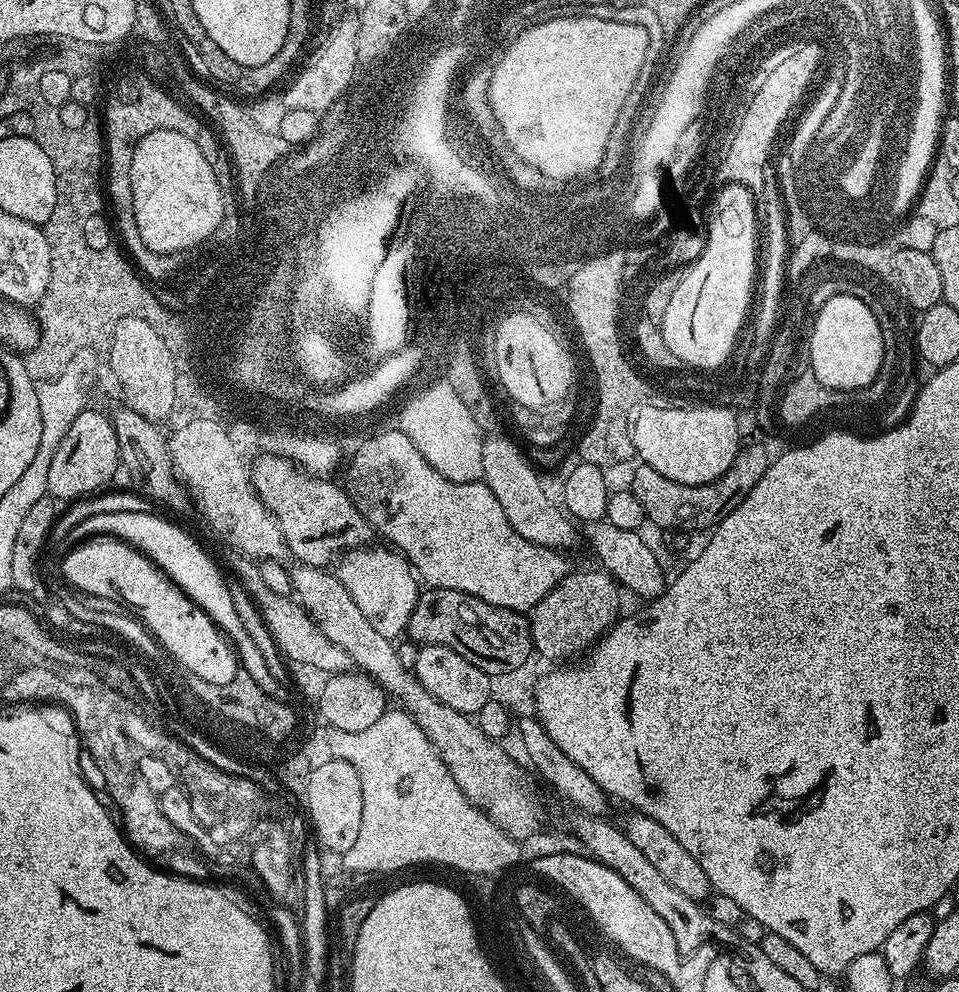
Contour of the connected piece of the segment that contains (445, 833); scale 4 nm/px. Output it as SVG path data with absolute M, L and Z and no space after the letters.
M389 710L374 722L374 726L369 726L367 730L358 730L357 732L337 732L335 730L327 733L329 744L332 747L332 755L335 759L350 762L354 770L358 770L358 782L362 782L362 826L358 829L358 838L350 850L346 850L346 855L351 864L383 864L385 868L394 868L399 864L406 864L414 860L447 860L458 864L461 868L468 868L468 807L472 804L463 793L459 786L449 780L448 773L445 772L443 758L433 748L431 741L428 740L427 734L419 728L407 711Z

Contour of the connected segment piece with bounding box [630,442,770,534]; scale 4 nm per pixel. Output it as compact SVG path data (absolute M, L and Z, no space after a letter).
M757 442L749 448L748 445L741 447L734 462L730 462L726 474L705 484L683 484L658 474L658 470L654 470L649 464L640 462L632 476L630 491L638 498L638 502L642 502L642 510L649 525L657 524L660 530L673 532L707 533L720 524L726 514L742 506L746 494L750 494L750 490L758 486L762 474L766 474L769 463L763 443Z

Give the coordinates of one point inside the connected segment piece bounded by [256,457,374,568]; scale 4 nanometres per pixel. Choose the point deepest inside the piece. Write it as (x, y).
(325, 523)

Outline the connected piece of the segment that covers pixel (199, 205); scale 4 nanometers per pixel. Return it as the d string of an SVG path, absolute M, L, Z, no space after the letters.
M154 130L146 134L131 149L128 173L134 190L134 222L138 222L139 233L150 250L199 248L220 232L226 209L225 189L216 179L213 161L186 134L178 130Z

